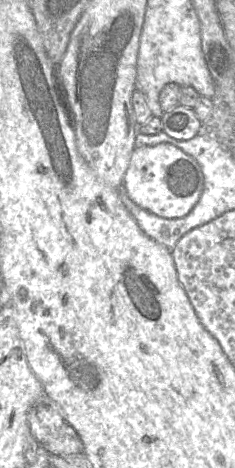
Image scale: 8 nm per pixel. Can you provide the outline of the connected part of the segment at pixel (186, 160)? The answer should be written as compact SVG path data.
M169 143L136 147L122 185L128 197L139 207L162 218L186 216L198 202L204 178L196 160Z

